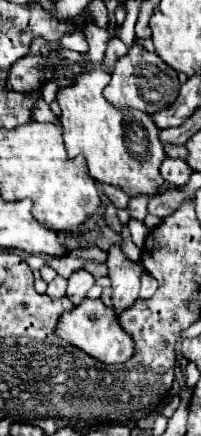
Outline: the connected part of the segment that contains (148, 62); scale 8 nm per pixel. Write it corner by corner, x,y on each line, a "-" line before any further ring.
133,44
125,56
121,56
113,68
111,82
105,88
105,98
115,106
133,106
147,114
157,114
163,108
169,108
179,96
179,78
177,70
165,64
155,52
149,52
143,44

